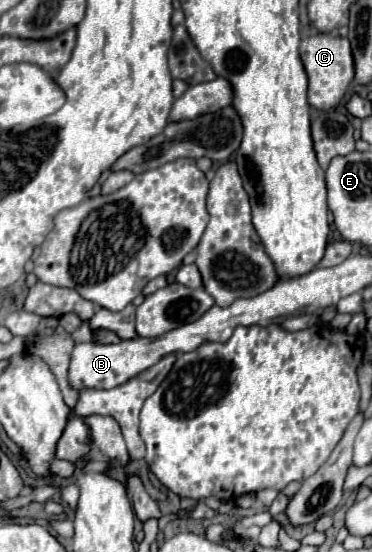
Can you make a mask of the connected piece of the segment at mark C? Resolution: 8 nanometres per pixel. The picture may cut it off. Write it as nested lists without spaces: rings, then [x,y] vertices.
[[[312,33],[310,37],[302,39],[300,57],[308,75],[308,103],[322,111],[338,107],[354,81],[354,63],[348,39],[340,37],[338,33]]]

